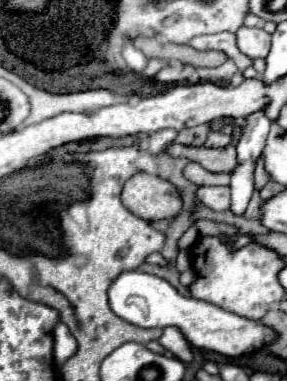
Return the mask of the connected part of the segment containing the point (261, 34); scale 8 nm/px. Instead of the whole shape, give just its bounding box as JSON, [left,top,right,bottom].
[236,27,270,59]

